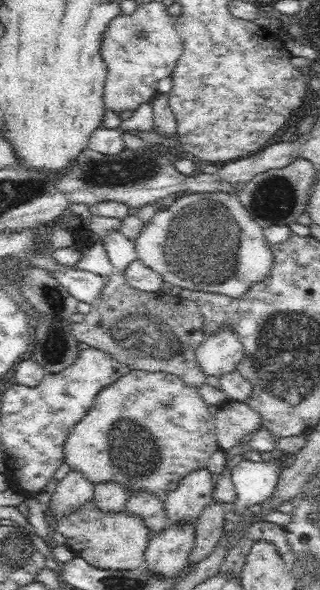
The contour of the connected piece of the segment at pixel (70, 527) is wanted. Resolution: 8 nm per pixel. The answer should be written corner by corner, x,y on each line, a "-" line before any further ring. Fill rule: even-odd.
94,498
75,508
69,515
62,515
53,519
51,525
65,537
65,544
88,565
96,568
135,569
144,563
144,552
150,536
150,529
146,527
140,516
128,511
104,512
98,508

